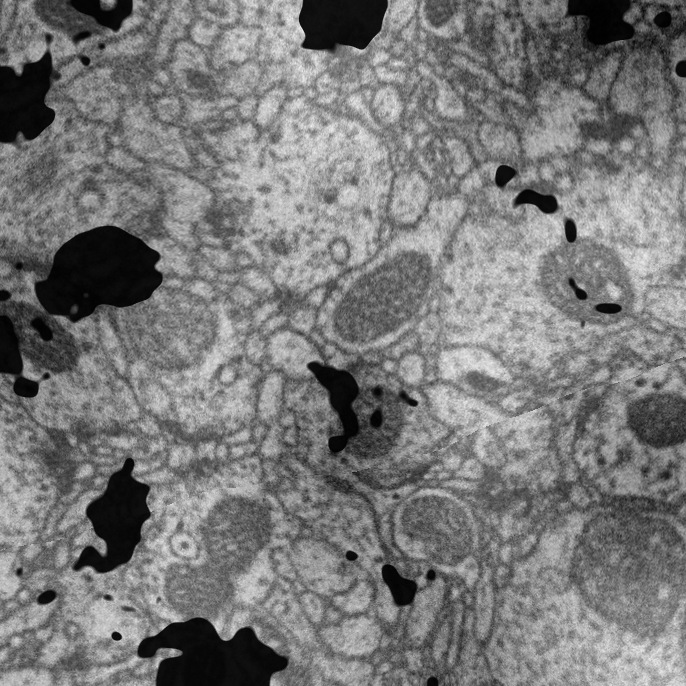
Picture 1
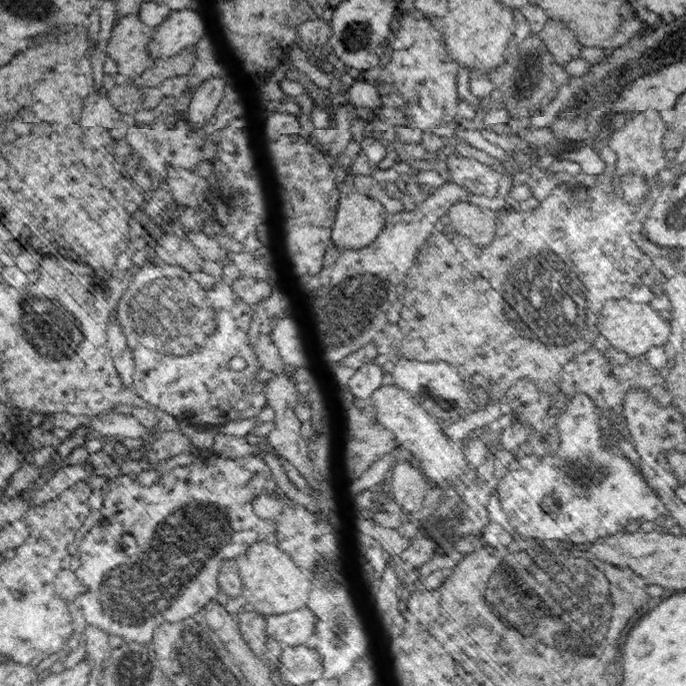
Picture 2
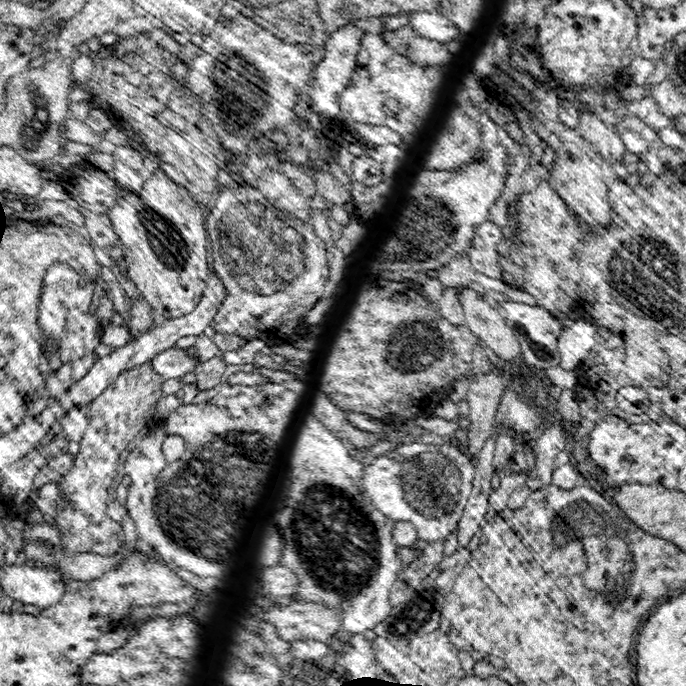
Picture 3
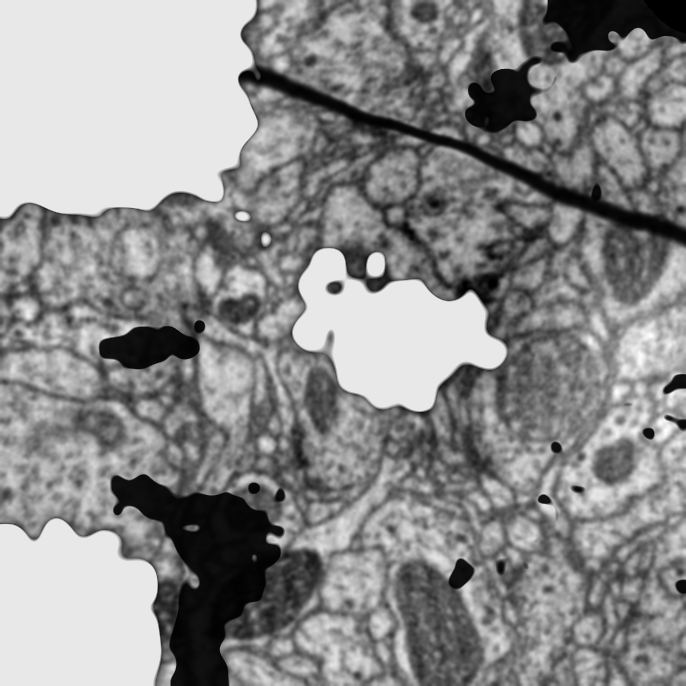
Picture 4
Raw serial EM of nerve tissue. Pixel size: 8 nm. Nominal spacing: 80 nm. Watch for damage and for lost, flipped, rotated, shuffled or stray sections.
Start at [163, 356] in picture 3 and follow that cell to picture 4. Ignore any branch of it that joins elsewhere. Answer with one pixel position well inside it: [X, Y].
[525, 535]

